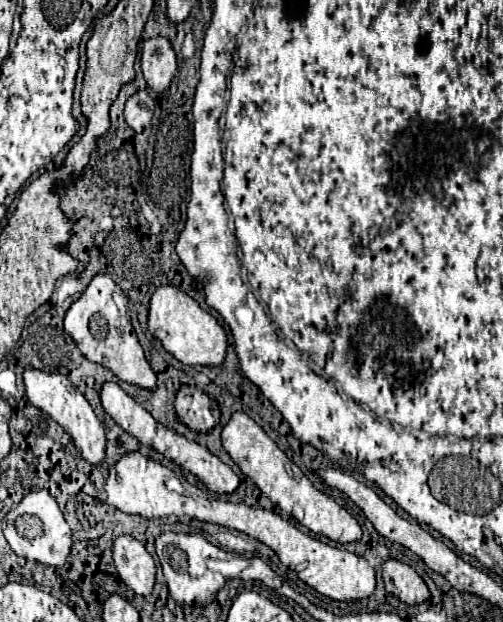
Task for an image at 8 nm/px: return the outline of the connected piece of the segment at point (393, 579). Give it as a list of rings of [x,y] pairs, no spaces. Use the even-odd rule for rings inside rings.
[[[386,560],[382,564],[382,578],[386,584],[386,592],[394,594],[406,604],[420,604],[430,596],[428,586],[416,574],[416,570],[398,560]]]

